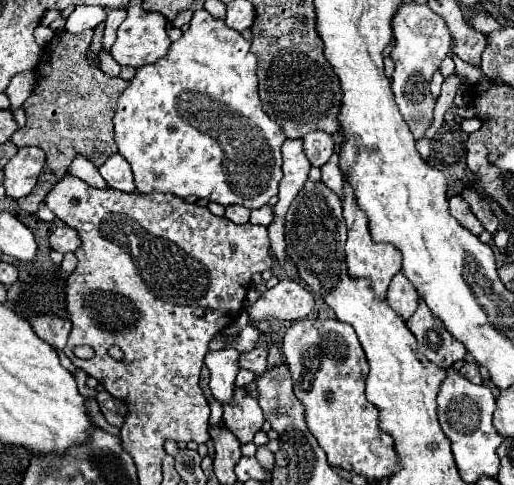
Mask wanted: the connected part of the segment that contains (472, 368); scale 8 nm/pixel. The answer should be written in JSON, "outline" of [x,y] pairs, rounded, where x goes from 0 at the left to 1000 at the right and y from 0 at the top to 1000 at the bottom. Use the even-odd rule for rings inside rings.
{"outline":[[[912,742],[893,767],[897,767],[909,784],[916,784],[920,792],[936,792],[936,788],[940,788],[940,784],[936,784],[936,771],[932,771],[932,755],[928,755],[924,746],[916,746],[916,742]]]}

